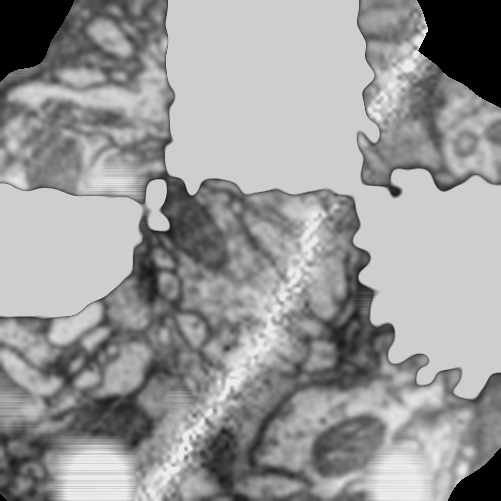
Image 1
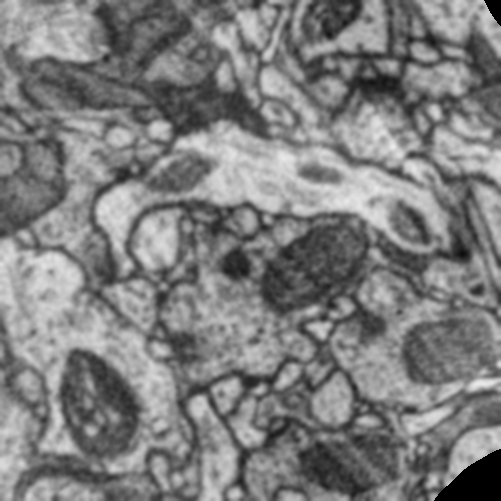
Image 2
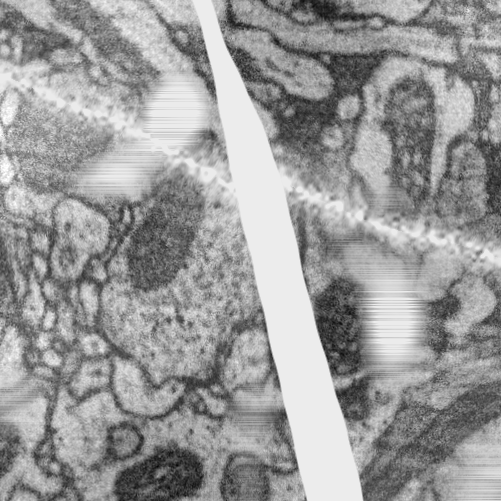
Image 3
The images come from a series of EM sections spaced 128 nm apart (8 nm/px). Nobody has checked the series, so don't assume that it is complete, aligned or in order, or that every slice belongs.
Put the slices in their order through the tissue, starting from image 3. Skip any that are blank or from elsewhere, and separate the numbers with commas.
3, 2, 1

